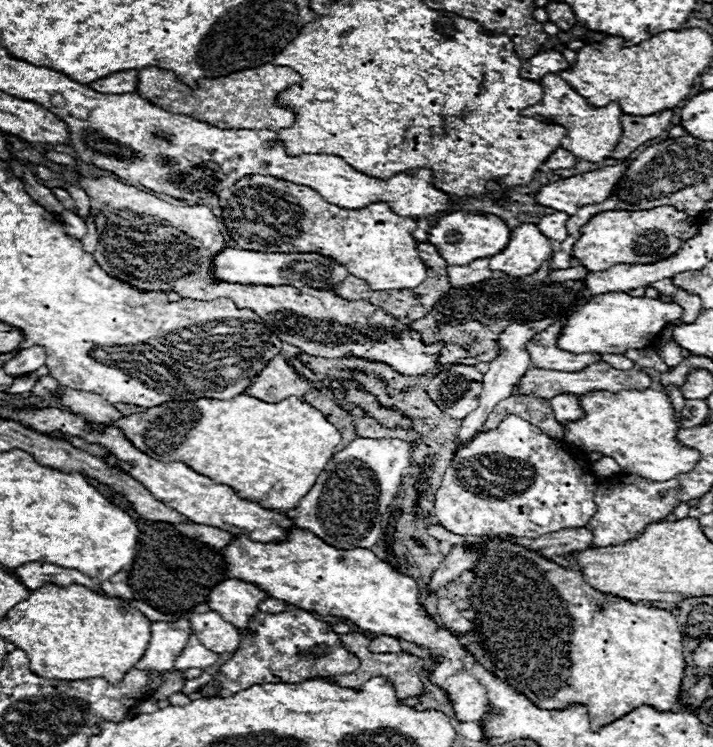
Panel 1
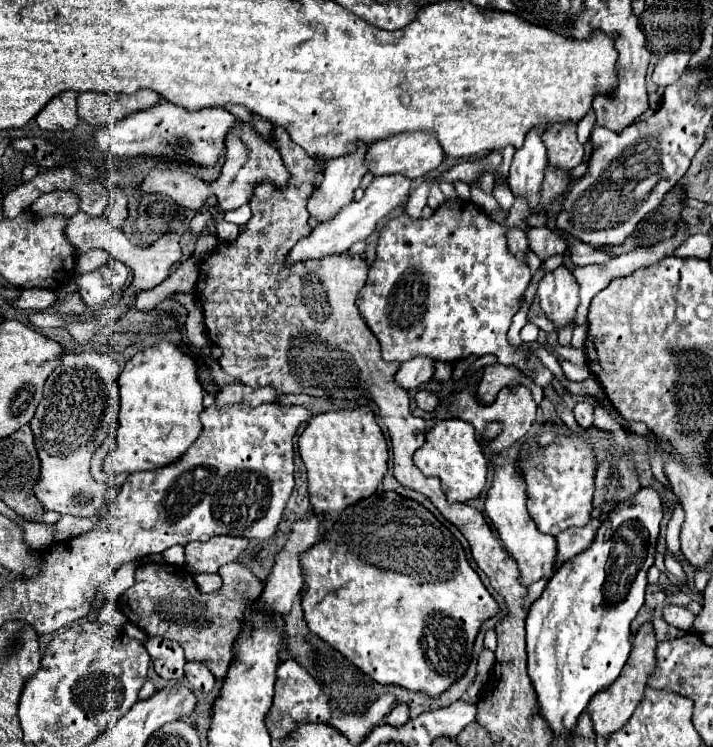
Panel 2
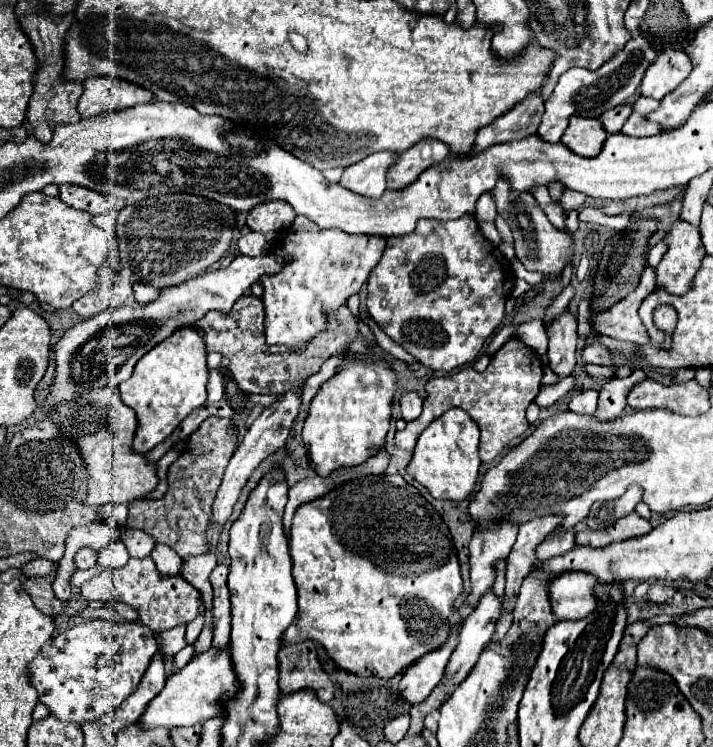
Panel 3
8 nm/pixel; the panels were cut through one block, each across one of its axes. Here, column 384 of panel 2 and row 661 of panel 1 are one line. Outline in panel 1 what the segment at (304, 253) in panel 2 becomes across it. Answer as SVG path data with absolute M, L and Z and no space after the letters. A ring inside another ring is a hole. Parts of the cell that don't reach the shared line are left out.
M192 634L188 644L186 644L186 648L184 648L184 652L176 658L174 670L184 672L188 668L208 668L208 666L216 664L216 660L218 660L218 656L212 654L208 648L200 646L198 638Z

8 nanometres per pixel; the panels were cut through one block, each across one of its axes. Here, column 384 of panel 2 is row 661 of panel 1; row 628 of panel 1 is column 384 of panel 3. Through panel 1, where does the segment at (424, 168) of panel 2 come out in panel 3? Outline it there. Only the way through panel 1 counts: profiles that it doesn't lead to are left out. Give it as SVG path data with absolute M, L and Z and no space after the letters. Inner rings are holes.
M376 152L352 166L348 166L342 174L340 184L356 194L368 198L380 198L386 190L386 172L392 166L396 154L392 152Z

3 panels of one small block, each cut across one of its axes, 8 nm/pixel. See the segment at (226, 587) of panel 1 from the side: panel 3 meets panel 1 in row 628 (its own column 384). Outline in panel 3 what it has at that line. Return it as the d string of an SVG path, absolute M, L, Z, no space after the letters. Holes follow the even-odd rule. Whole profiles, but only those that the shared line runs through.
M296 216L294 224L290 226L290 232L286 232L278 244L288 244L288 256L292 262L288 262L276 276L264 276L260 284L264 286L264 324L266 324L266 342L268 344L284 344L292 350L304 348L326 324L326 316L320 308L338 310L342 304L346 304L350 294L358 294L362 284L366 282L368 274L374 270L374 266L380 262L386 240L380 236L356 236L342 230L324 230L312 224L306 216Z

